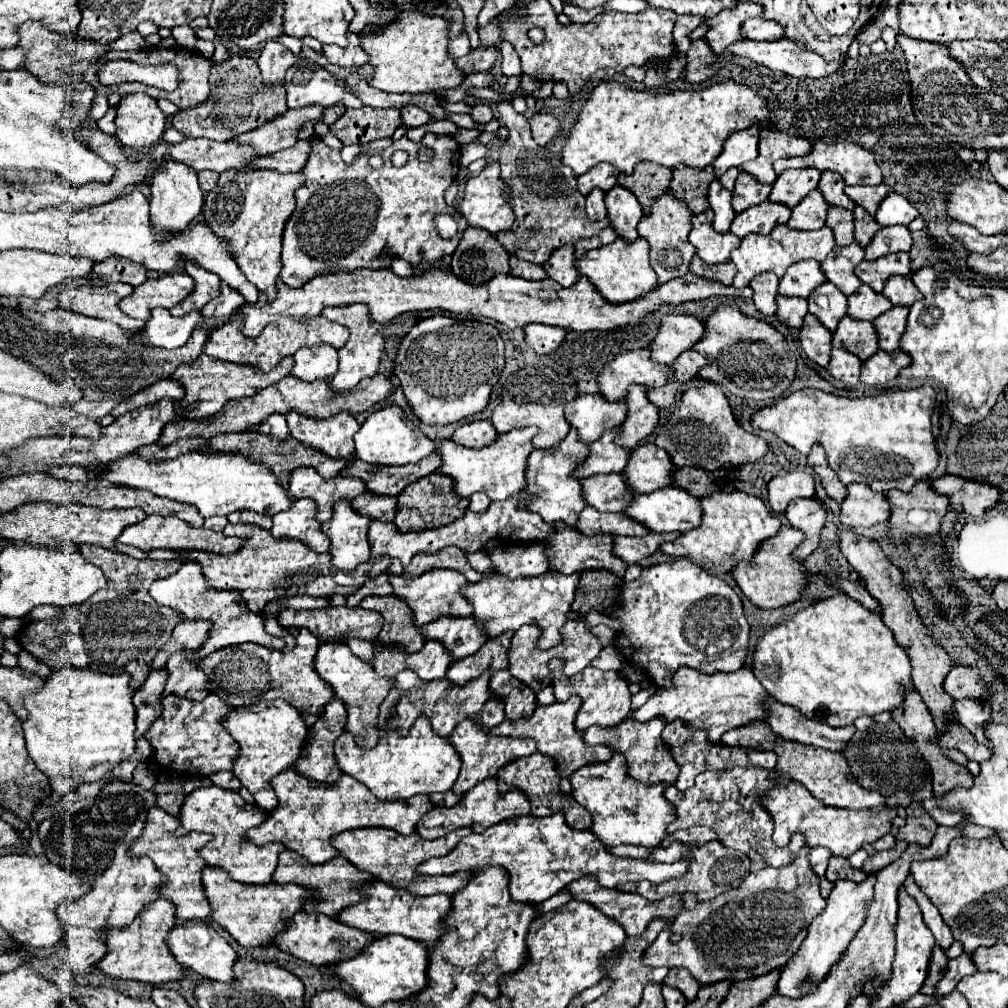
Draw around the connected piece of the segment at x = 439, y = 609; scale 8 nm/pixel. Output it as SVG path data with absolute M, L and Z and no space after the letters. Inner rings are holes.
M430 570L418 578L402 578L402 576L390 574L388 580L394 590L392 594L400 600L406 600L406 604L410 606L414 626L430 624L430 622L438 620L440 616L458 616L458 618L472 616L470 602L466 602L466 598L462 598L462 594L460 594L460 588L466 586L466 578L464 578L464 574L460 574L456 570Z

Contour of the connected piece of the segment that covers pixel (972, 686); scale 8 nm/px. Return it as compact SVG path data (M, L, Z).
M954 666L950 674L944 678L944 690L952 700L960 698L986 698L986 688L982 680L978 678L978 668L964 668L964 666Z

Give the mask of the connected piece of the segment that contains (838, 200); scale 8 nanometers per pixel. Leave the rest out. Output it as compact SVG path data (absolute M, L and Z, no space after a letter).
M822 172L822 178L818 182L818 190L822 192L824 200L830 206L840 206L846 210L854 210L854 202L844 194L844 182L834 172Z

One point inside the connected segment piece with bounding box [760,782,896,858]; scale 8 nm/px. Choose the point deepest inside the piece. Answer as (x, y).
(841, 831)

